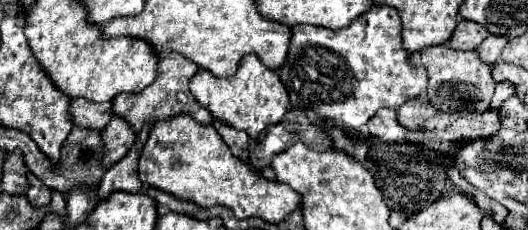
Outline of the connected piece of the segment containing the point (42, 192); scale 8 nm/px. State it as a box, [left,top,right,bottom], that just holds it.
[25,173,51,207]

